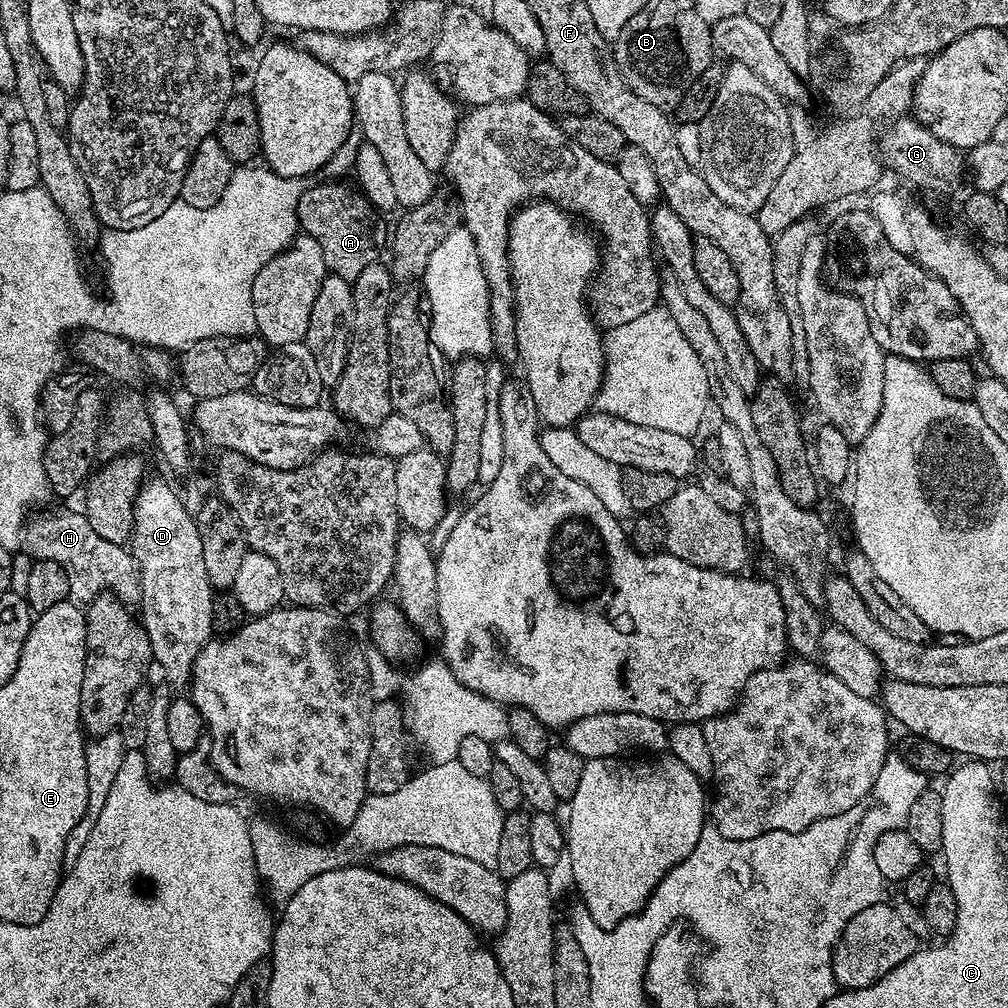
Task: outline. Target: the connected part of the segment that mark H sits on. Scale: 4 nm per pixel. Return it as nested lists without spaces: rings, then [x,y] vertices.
[[[64,510],[48,512],[26,524],[26,548],[38,560],[58,562],[70,581],[70,598],[80,604],[88,604],[108,591],[125,604],[132,606],[140,600],[140,577],[131,551],[121,544],[100,537],[90,525],[83,511]]]

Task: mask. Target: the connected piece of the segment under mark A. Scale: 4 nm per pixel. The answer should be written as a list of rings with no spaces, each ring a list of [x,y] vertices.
[[[324,182],[328,184],[316,184],[305,187],[304,193],[298,198],[298,222],[303,235],[314,238],[318,246],[322,246],[322,258],[326,262],[331,275],[346,281],[353,281],[366,270],[366,266],[377,263],[380,247],[385,247],[386,232],[380,229],[381,213],[373,208],[371,202],[348,182]]]

